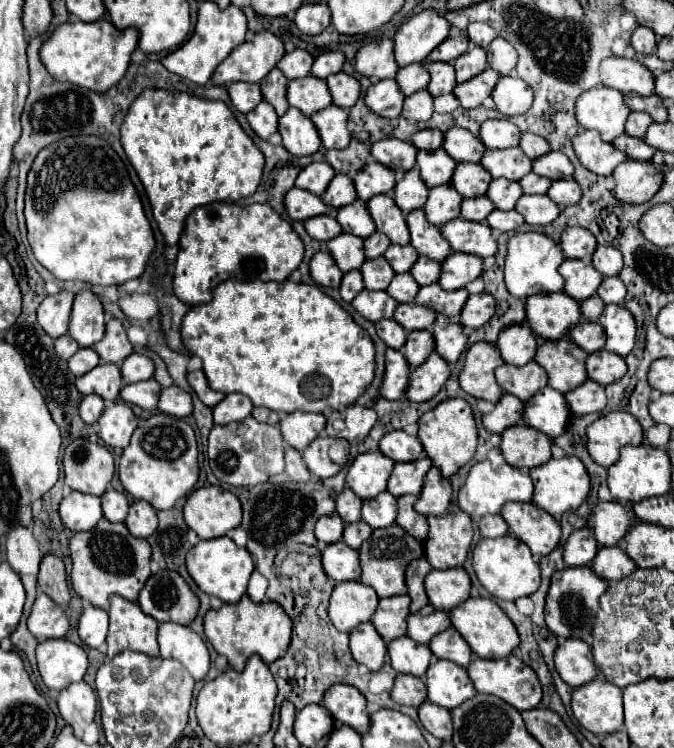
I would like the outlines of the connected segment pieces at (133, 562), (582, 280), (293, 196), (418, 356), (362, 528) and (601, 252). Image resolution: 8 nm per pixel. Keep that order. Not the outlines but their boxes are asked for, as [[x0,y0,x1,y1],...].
[[70,519,152,609],[558,259,604,301],[286,187,334,221],[402,329,434,369],[342,521,372,549],[592,245,622,277]]

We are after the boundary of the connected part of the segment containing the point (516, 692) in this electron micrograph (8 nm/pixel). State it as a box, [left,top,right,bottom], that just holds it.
[468,655,542,711]

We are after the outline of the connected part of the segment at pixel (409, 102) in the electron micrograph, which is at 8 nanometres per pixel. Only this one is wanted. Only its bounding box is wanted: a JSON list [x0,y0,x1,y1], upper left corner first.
[402,89,434,121]

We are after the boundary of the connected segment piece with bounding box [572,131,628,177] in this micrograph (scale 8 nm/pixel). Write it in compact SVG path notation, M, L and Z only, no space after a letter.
M582 131L572 139L580 163L596 175L612 175L614 169L628 157L612 143L604 143L596 131Z

